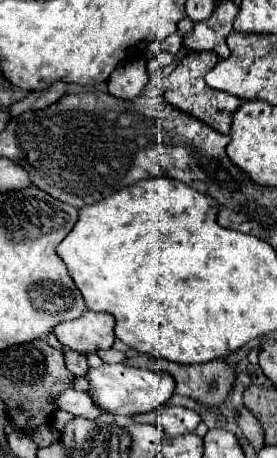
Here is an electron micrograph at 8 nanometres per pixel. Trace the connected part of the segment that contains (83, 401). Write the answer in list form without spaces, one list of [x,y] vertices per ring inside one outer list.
[[[67,389],[63,391],[63,395],[59,395],[61,399],[55,401],[57,409],[69,411],[75,417],[87,417],[87,419],[97,419],[103,411],[99,411],[99,407],[95,407],[93,399],[89,397],[89,393],[79,393],[75,389]]]

